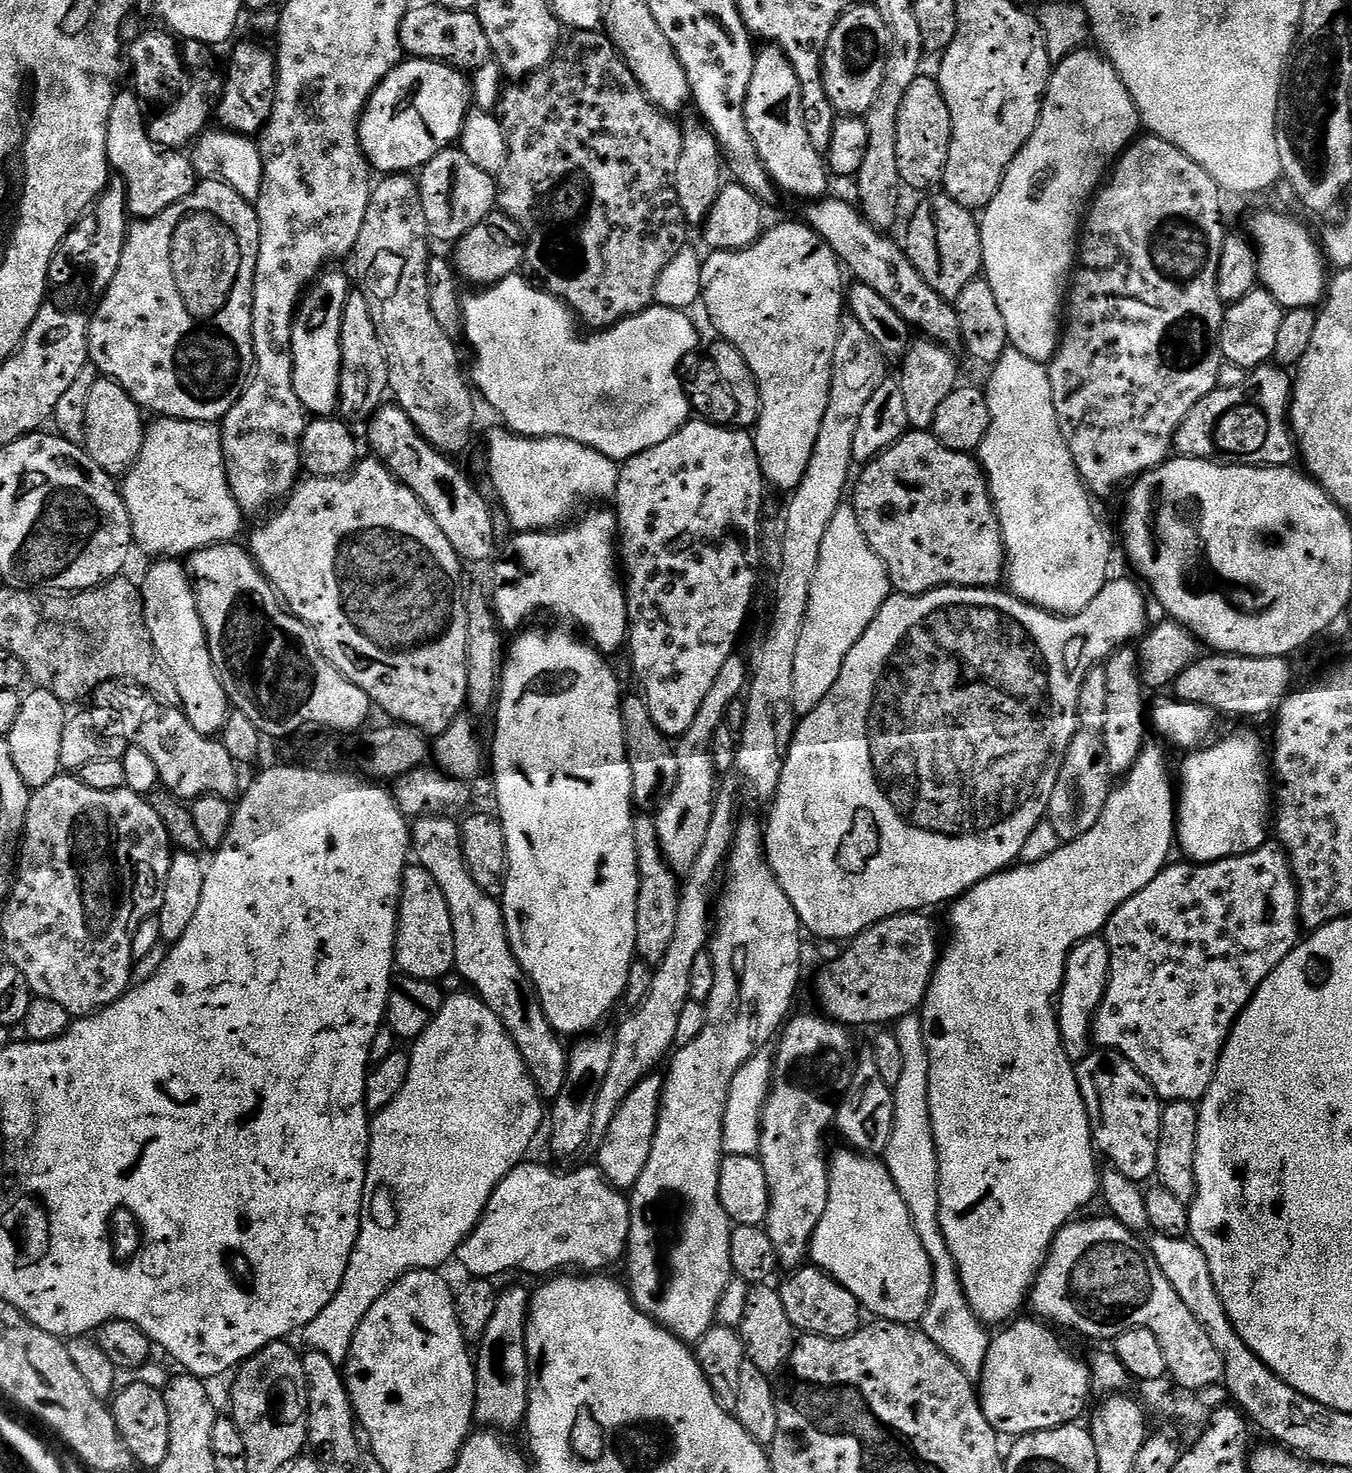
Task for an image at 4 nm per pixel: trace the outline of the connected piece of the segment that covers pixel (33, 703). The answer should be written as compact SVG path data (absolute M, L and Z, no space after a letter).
M43 686L35 690L37 692L23 697L18 722L14 722L14 730L10 730L6 737L14 766L32 790L46 786L55 776L61 775L62 730L66 723L65 701Z

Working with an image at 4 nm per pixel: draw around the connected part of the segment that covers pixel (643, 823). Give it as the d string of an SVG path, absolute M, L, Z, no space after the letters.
M651 815L640 816L636 821L636 857L640 871L640 889L638 890L638 914L636 915L636 955L642 961L659 962L666 958L670 944L674 942L678 930L678 912L682 884L677 873L672 871L664 852L660 849L656 822Z

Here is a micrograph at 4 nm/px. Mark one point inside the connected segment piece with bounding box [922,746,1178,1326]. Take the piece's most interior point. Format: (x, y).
(1016, 1149)

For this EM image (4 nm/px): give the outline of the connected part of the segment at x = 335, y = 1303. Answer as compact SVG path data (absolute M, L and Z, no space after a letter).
M475 994L468 996L452 996L445 1003L441 1003L440 1013L430 1022L430 1026L421 1035L417 1036L410 1048L410 1074L406 1078L406 1086L402 1086L402 1094L394 1098L382 1109L381 1112L375 1113L370 1120L370 1131L368 1133L368 1173L364 1183L364 1210L360 1214L360 1233L358 1242L350 1254L350 1262L346 1266L346 1274L342 1278L342 1286L338 1294L302 1330L302 1337L308 1343L307 1347L314 1352L326 1354L330 1362L338 1366L343 1365L348 1358L348 1351L352 1345L352 1336L358 1330L364 1315L386 1294L396 1281L401 1280L408 1272L419 1272L421 1270L440 1270L443 1264L455 1257L456 1251L462 1246L462 1242L476 1228L480 1221L480 1215L486 1210L498 1182L510 1174L520 1164L525 1163L528 1151L532 1148L532 1143L536 1140L536 1135L541 1135L542 1129L546 1124L546 1104L542 1099L540 1092L536 1089L536 1083L532 1081L531 1074L528 1073L528 1063L522 1058L518 1046L512 1040L512 1035L504 1029L504 1023L490 1010L484 1001Z

